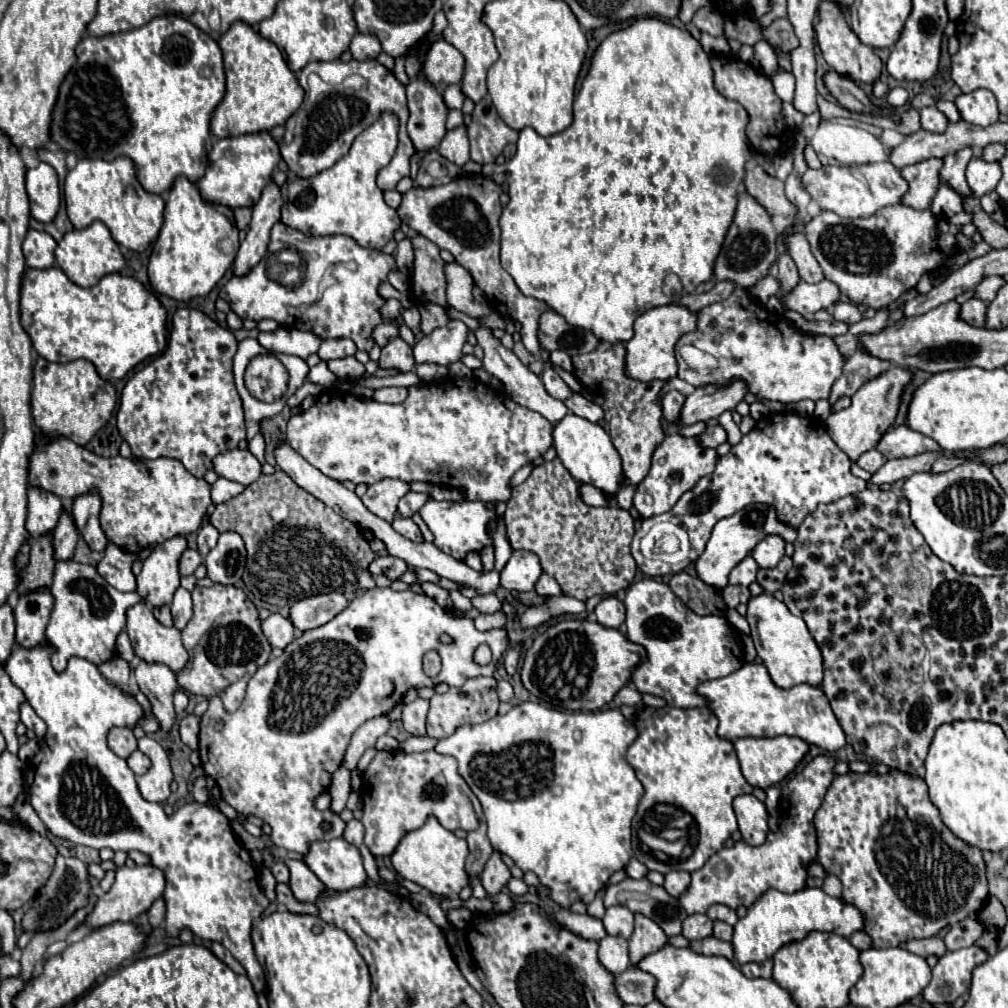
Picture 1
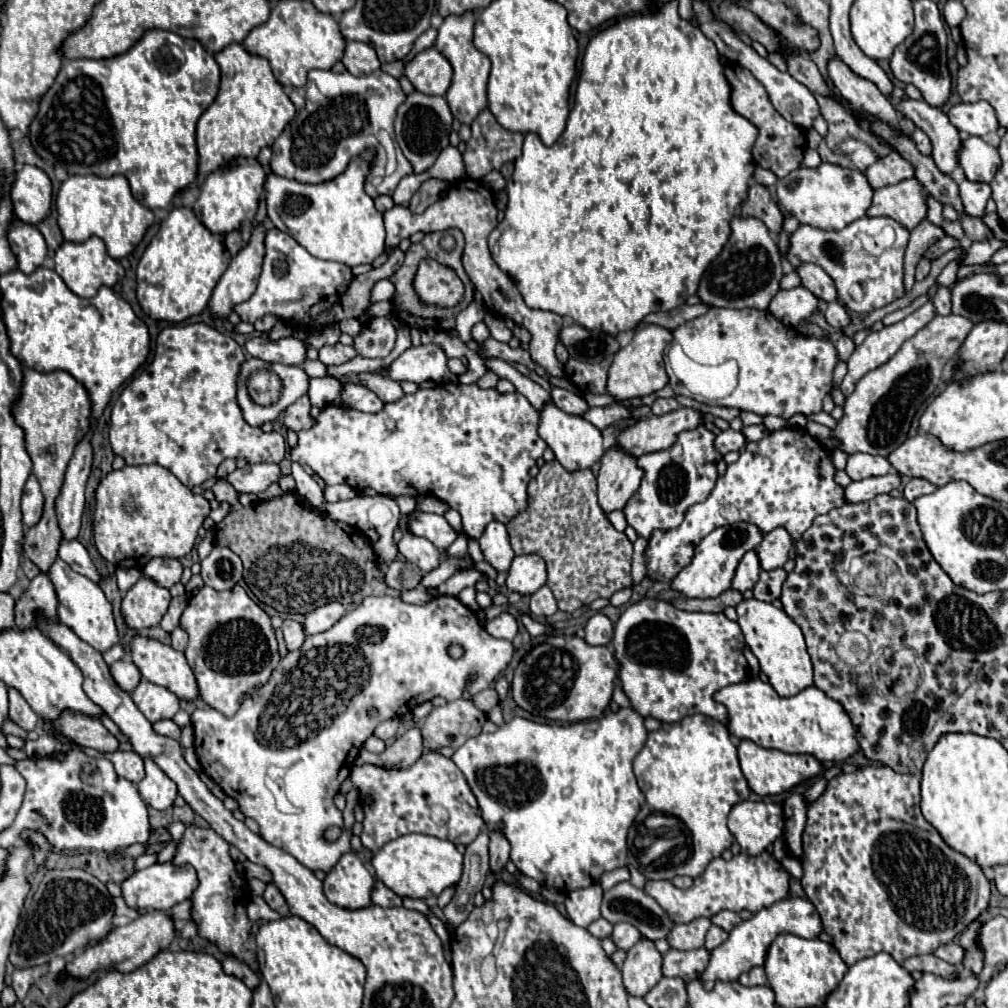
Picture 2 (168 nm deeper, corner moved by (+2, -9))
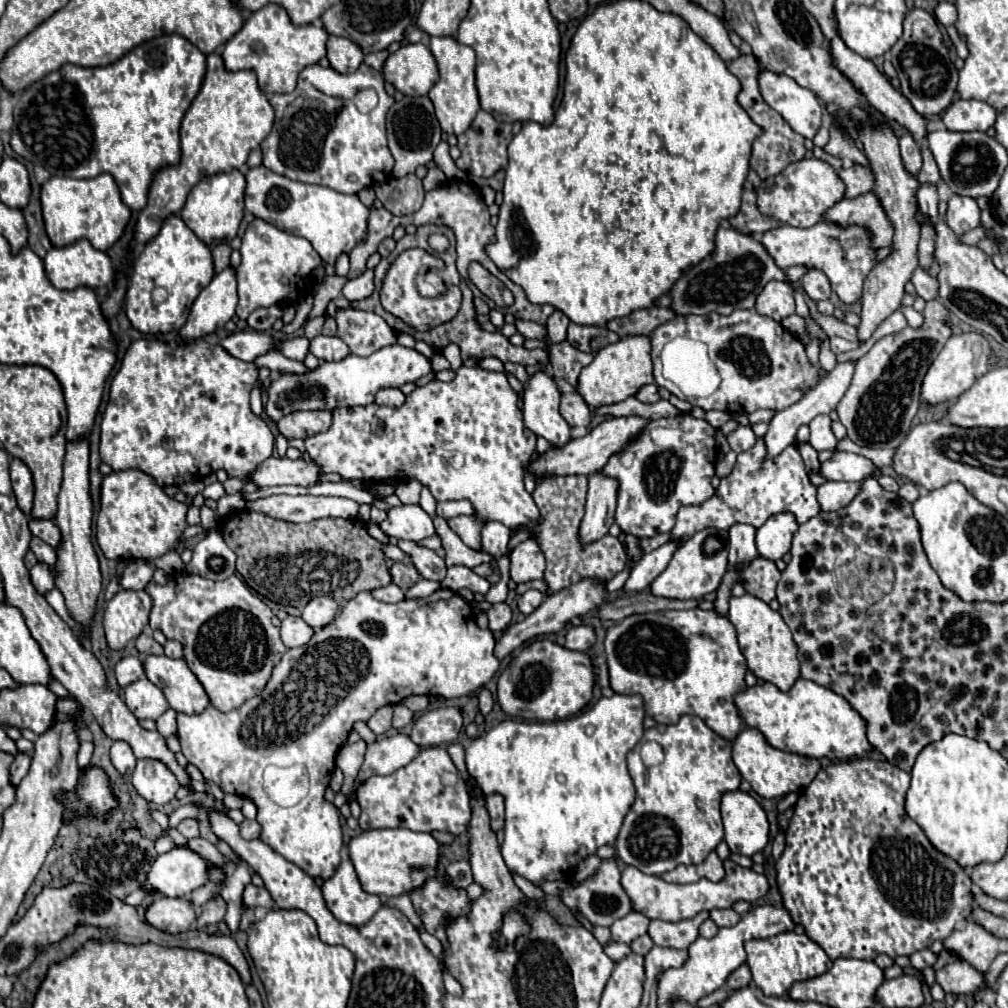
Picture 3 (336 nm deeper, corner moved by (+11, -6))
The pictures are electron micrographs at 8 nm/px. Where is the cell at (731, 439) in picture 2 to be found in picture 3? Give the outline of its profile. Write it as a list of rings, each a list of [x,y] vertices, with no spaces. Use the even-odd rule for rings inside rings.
[[[738,427],[738,429],[732,431],[726,439],[728,439],[730,447],[732,447],[736,453],[742,453],[742,451],[746,451],[746,449],[750,449],[750,447],[754,445],[756,435],[754,435],[754,431],[752,431],[750,427]]]

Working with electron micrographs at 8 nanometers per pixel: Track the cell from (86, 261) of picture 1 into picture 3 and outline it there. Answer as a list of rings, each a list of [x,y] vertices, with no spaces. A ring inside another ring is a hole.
[[[80,239],[66,247],[52,247],[46,253],[44,267],[46,267],[46,275],[48,275],[50,283],[56,289],[64,289],[64,291],[72,291],[76,287],[96,289],[96,287],[104,287],[114,281],[114,267],[110,263],[110,257],[104,251],[94,249],[88,239]]]

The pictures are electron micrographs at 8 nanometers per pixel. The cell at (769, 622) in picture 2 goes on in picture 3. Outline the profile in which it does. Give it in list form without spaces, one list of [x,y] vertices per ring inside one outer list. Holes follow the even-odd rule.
[[[744,593],[742,597],[730,597],[728,619],[734,623],[738,631],[738,643],[748,661],[748,669],[758,679],[776,685],[780,691],[788,691],[800,677],[800,663],[798,645],[794,643],[792,633],[786,627],[780,613],[770,609],[768,603],[764,603],[762,599]]]

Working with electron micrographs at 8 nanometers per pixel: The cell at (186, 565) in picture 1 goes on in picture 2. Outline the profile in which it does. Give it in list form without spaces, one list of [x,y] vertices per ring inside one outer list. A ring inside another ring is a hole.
[[[153,558],[143,566],[143,574],[163,588],[171,588],[179,582],[183,566],[175,558]]]

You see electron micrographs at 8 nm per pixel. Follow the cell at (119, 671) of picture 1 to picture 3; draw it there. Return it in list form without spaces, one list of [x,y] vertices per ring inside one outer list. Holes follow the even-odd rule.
[[[124,657],[122,661],[116,663],[114,673],[116,673],[118,685],[126,687],[126,685],[144,677],[144,667],[142,667],[142,661],[138,657]]]

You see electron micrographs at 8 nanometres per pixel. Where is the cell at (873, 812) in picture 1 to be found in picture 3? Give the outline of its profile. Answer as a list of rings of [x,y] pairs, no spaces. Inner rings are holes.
[[[850,759],[840,763],[830,763],[826,769],[820,769],[820,773],[814,777],[814,781],[800,793],[794,815],[790,819],[790,825],[786,829],[786,849],[782,857],[776,863],[778,869],[778,889],[782,893],[784,907],[790,911],[794,923],[804,925],[806,935],[814,939],[826,955],[834,961],[838,957],[856,957],[856,959],[874,959],[880,953],[886,953],[888,957],[896,959],[900,955],[912,955],[914,951],[930,947],[934,941],[944,941],[956,927],[956,923],[964,921],[974,907],[974,895],[972,895],[972,879],[964,873],[964,869],[950,859],[948,855],[940,853],[924,835],[924,831],[906,815],[904,799],[910,785],[910,773],[898,769],[896,765],[890,765],[888,761],[872,761],[872,759]]]

